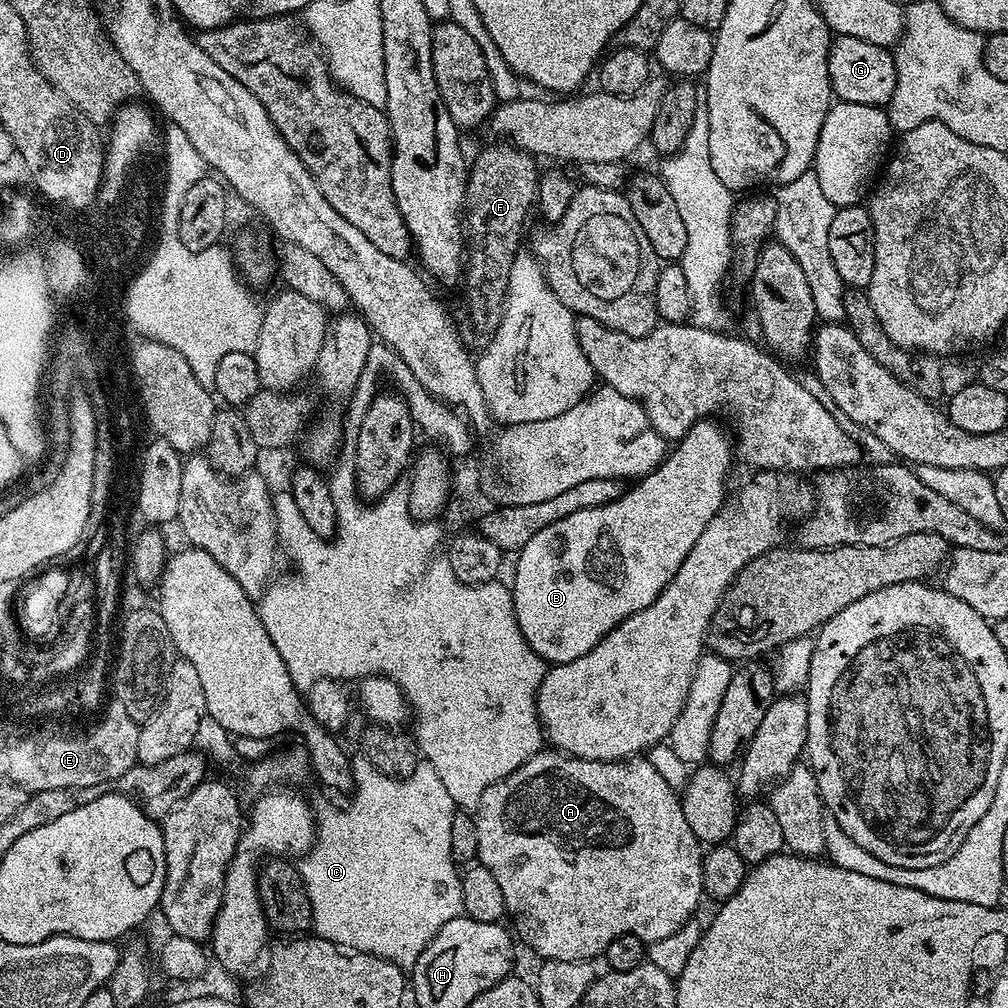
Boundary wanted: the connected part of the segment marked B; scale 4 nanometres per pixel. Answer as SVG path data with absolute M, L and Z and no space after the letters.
M712 418L699 420L673 447L676 448L673 452L671 449L661 463L657 464L648 475L639 477L638 482L633 483L636 485L629 492L627 489L614 502L610 502L606 506L598 506L594 510L578 510L578 514L570 514L570 518L546 526L546 530L534 534L534 538L530 538L530 542L526 542L526 546L520 548L515 557L515 560L517 559L516 573L513 574L512 580L510 579L514 614L518 618L518 626L528 645L549 665L565 664L574 662L574 658L582 658L582 654L594 650L594 646L598 646L600 639L610 630L618 627L627 616L638 614L638 610L646 610L646 606L650 606L650 602L654 602L654 598L658 598L661 590L668 585L670 578L674 578L674 574L682 566L686 554L692 549L694 542L698 542L702 530L706 530L708 523L720 511L725 503L724 479L728 476L728 467L732 464L732 456L728 453L727 434L714 421L715 419Z

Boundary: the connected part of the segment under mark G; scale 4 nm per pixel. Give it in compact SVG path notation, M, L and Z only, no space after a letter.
M836 36L828 48L828 77L832 83L832 95L837 101L846 104L865 104L875 108L887 106L896 85L896 57L889 49L874 42L866 42L862 38Z

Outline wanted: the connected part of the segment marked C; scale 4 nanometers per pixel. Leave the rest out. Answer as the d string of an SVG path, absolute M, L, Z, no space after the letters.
M362 754L353 755L351 761L354 785L354 791L350 796L352 805L345 812L328 812L324 817L322 815L319 817L316 838L312 842L312 847L304 852L298 860L302 882L306 886L306 894L310 894L311 931L315 935L321 936L323 940L330 941L331 944L339 944L345 950L369 952L378 958L386 958L390 962L394 962L399 968L408 970L424 952L424 947L435 938L438 930L442 930L442 926L446 926L446 922L450 922L464 911L462 886L460 885L461 873L458 871L458 864L453 859L450 848L451 820L458 809L456 803L450 798L446 786L442 783L442 778L438 778L438 770L434 770L434 766L430 766L427 762L421 762L414 770L414 774L397 778L382 774L382 770L375 768Z

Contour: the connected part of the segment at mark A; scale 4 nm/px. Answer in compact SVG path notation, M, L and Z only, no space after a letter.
M541 750L532 755L525 764L518 766L514 774L486 786L480 804L474 810L477 824L479 867L490 870L502 890L502 898L507 915L516 923L514 932L520 936L544 960L591 961L592 956L599 957L622 934L634 934L645 942L670 938L683 924L689 923L704 896L702 886L702 862L705 849L700 840L686 823L686 814L682 814L680 796L677 789L670 786L647 758L629 758L627 760L587 760L570 756L559 750Z

